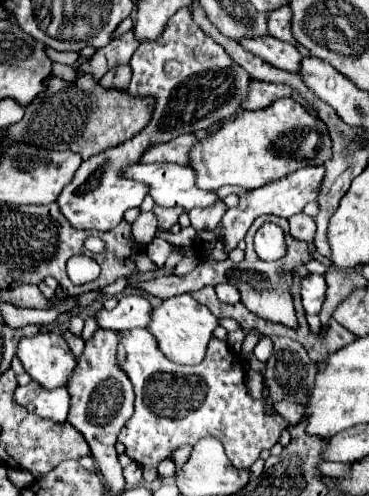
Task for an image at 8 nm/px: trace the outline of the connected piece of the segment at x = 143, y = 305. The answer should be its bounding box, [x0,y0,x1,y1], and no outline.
[95,293,153,331]

